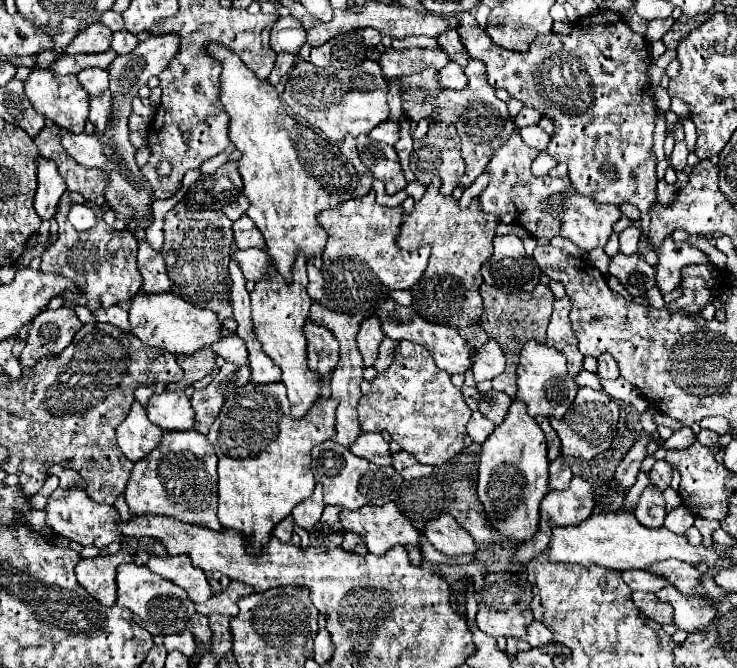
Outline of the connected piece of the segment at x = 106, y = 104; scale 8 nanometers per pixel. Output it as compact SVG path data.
M108 91L90 99L90 117L88 119L94 125L96 135L102 135L104 129L106 129L106 121L108 121L108 115L110 115L110 105L112 105L112 97L110 97Z

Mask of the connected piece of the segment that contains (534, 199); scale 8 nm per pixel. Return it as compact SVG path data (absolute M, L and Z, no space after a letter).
M514 131L510 139L496 151L496 155L486 165L490 183L480 193L482 211L492 213L496 217L512 213L516 223L522 225L536 239L564 237L586 251L594 247L604 247L612 233L612 225L620 219L618 207L602 205L592 201L590 197L576 193L568 176L563 179L548 175L534 177L530 171L532 161L534 161L534 149L530 149L522 141L520 133Z

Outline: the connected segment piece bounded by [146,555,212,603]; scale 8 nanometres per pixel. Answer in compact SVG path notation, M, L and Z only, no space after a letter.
M176 555L166 559L150 557L146 567L152 573L180 585L194 603L204 603L208 601L208 597L212 597L212 587L208 585L204 571L196 569L186 555Z

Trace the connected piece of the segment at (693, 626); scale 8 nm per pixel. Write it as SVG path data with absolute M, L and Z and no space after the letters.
M672 585L660 589L656 593L656 597L658 597L658 601L672 605L672 609L674 609L672 623L676 625L676 629L680 629L688 635L704 631L716 613L716 607L712 605L712 601L706 601L702 597L684 597L684 595L676 593L676 589Z

